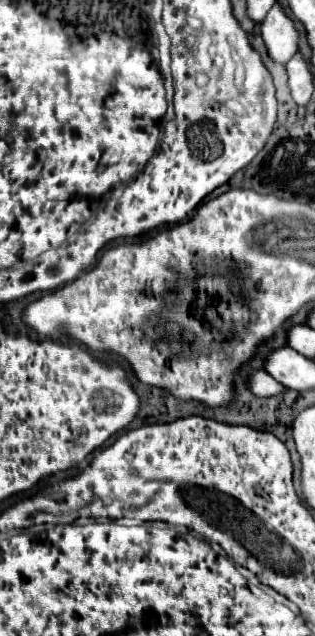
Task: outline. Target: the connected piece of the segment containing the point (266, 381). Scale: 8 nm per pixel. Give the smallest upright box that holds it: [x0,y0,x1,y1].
[249,371,287,397]

